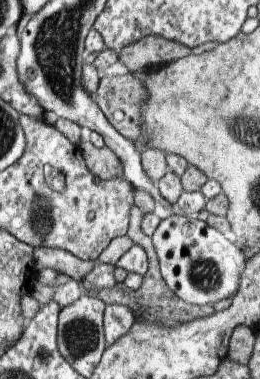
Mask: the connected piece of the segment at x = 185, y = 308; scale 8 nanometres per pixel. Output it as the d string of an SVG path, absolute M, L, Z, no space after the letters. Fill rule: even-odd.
M136 205L132 207L127 234L134 244L144 247L146 257L149 260L149 269L143 276L142 286L138 290L132 290L123 282L119 282L110 288L86 291L84 294L93 296L94 298L101 298L107 305L117 304L130 307L133 310L136 323L161 323L162 327L172 327L174 324L191 323L197 319L209 317L216 310L214 306L198 306L187 303L185 299L181 299L177 294L174 294L174 291L170 290L165 279L162 278L160 263L152 239L141 229L141 220L144 215L138 210Z

